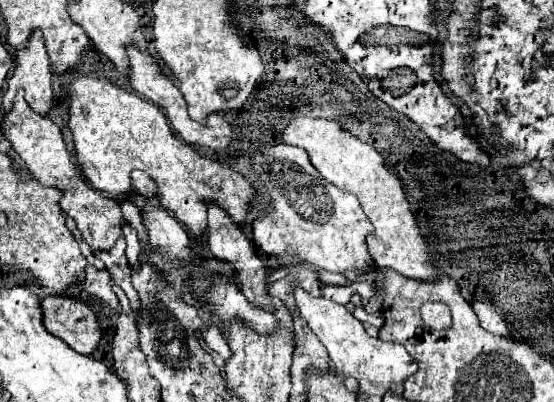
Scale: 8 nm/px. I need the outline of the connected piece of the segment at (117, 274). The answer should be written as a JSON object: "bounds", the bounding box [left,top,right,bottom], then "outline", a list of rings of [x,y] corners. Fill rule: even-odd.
{"bounds":[97,238,141,314],"outline":[[[121,238],[121,242],[117,242],[117,246],[113,246],[113,250],[101,252],[101,254],[97,254],[97,258],[105,264],[107,272],[109,272],[111,278],[113,278],[113,282],[123,288],[123,292],[127,294],[127,298],[129,298],[131,308],[135,310],[135,314],[141,314],[139,294],[137,294],[137,290],[131,286],[131,270],[129,270],[127,256],[125,256],[125,240]]]}

